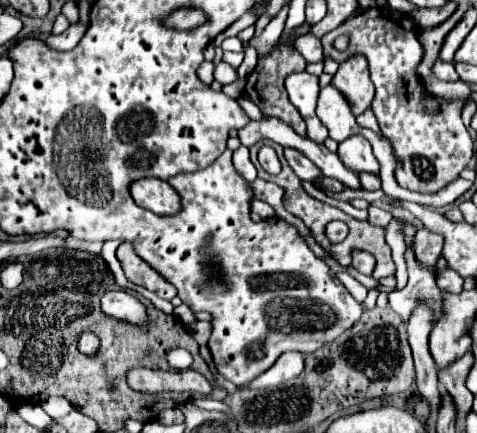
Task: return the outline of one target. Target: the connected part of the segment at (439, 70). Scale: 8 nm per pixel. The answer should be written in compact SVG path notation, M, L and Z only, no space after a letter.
M438 60L432 70L434 70L436 78L440 78L440 80L446 80L446 82L458 82L458 80L460 80L460 76L458 76L454 64L446 64L446 62Z

